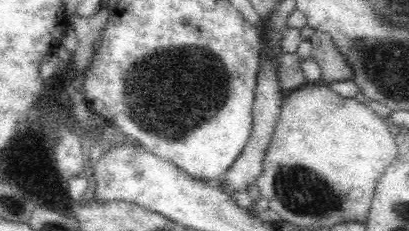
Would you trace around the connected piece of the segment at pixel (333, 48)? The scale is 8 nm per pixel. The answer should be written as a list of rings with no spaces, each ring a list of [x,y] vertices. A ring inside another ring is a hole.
[[[313,30],[311,41],[311,56],[322,68],[321,81],[324,83],[353,79],[352,66],[344,54],[340,54],[338,46],[328,33]]]

